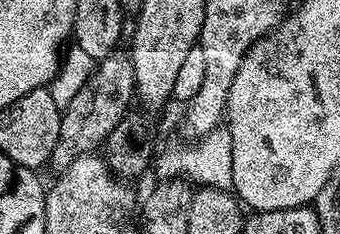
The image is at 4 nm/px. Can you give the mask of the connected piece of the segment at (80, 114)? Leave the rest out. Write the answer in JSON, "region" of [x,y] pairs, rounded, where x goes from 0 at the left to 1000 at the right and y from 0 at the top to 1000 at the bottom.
{"region":[[[347,214],[332,239],[309,239],[306,252],[285,261],[276,312],[253,338],[247,368],[235,368],[224,419],[212,419],[212,436],[200,436],[200,453],[182,466],[176,590],[165,590],[165,641],[153,641],[144,714],[159,718],[162,739],[174,739],[212,709],[224,675],[285,654],[309,620],[318,573],[329,573],[329,556],[341,556],[347,526],[385,474],[382,427],[388,444],[394,423],[394,286],[379,235],[368,218]]]}

